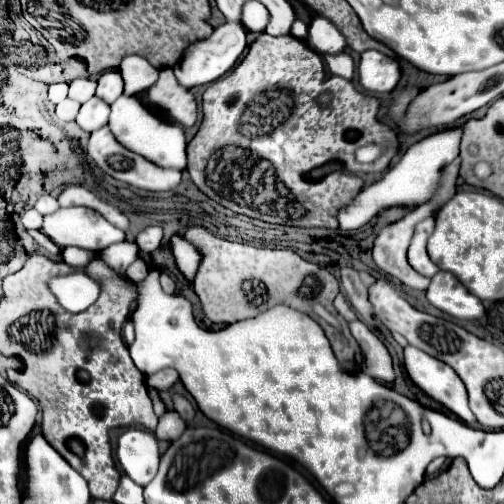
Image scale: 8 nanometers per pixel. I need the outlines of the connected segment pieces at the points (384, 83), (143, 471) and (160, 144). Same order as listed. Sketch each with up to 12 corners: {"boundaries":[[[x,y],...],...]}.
{"boundaries":[[[363,51],[359,81],[371,93],[389,93],[399,67],[379,51]],[[127,429],[117,463],[145,487],[159,467],[151,431]],[[121,95],[111,103],[117,141],[155,165],[185,169],[185,135]]]}

